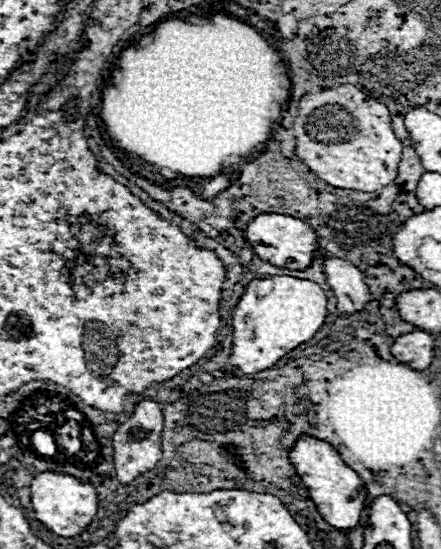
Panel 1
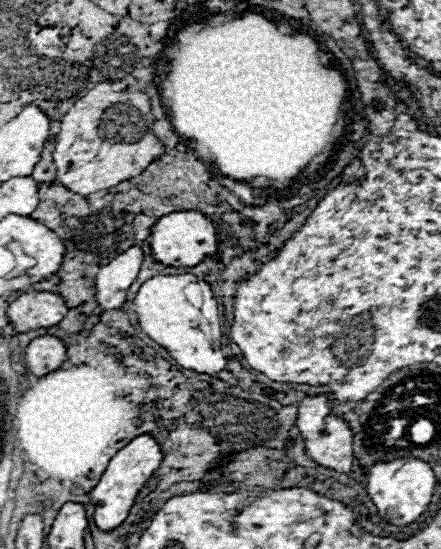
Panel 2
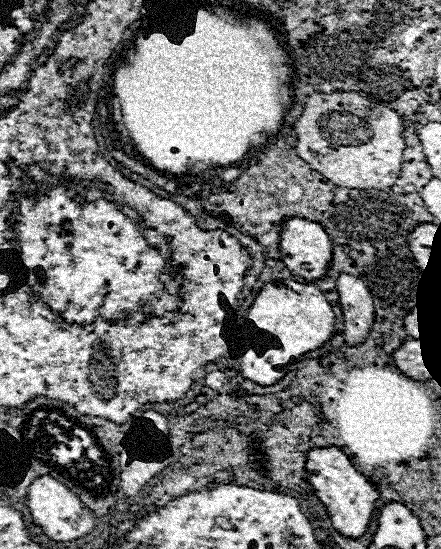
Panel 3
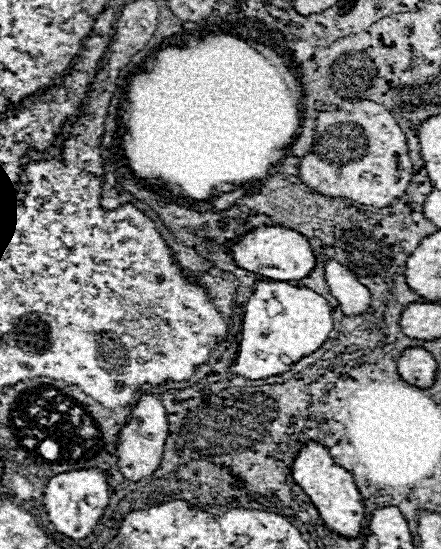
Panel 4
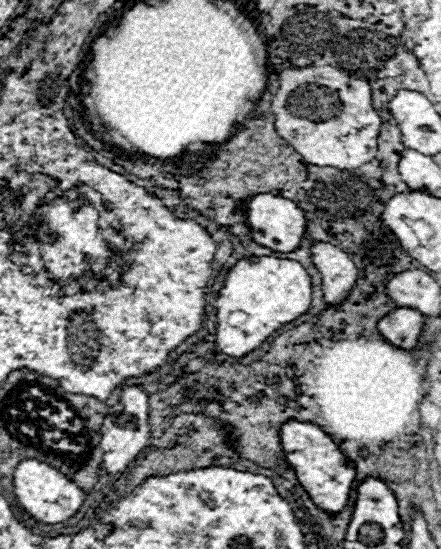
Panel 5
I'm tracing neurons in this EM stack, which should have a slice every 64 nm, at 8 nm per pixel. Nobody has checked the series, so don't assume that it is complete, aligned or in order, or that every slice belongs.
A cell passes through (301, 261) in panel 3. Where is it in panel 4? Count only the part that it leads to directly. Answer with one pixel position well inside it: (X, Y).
(275, 253)

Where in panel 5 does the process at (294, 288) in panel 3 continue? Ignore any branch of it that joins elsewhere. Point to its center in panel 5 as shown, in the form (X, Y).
(272, 293)

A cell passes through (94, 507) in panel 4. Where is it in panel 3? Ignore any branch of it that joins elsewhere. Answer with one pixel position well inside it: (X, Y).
(59, 513)

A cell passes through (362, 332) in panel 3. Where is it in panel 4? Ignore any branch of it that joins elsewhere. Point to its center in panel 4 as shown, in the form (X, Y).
(354, 298)

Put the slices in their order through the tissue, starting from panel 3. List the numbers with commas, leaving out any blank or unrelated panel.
3, 5, 1, 2, 4

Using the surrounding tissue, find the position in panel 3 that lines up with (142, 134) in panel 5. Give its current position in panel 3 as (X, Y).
(165, 153)

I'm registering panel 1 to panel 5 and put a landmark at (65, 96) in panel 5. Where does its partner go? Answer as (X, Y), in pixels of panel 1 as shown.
(89, 113)

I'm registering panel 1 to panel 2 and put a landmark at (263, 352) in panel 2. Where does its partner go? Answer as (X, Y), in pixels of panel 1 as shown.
(182, 341)

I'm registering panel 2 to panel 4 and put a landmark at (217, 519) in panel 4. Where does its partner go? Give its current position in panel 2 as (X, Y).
(252, 505)

